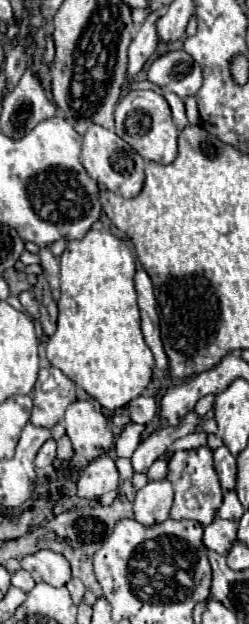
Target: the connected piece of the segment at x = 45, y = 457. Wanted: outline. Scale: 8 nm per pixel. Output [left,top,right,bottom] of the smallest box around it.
[34,438,56,470]

